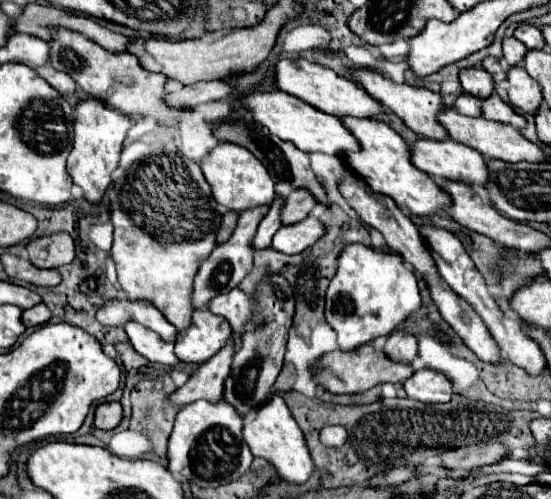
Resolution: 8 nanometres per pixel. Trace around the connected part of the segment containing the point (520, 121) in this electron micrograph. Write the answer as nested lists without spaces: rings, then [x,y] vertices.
[[[494,94],[482,102],[482,114],[484,114],[484,118],[490,118],[490,120],[502,122],[502,124],[510,124],[518,130],[526,128],[526,118],[522,114],[514,112],[510,104],[502,102],[502,98],[498,94]]]

